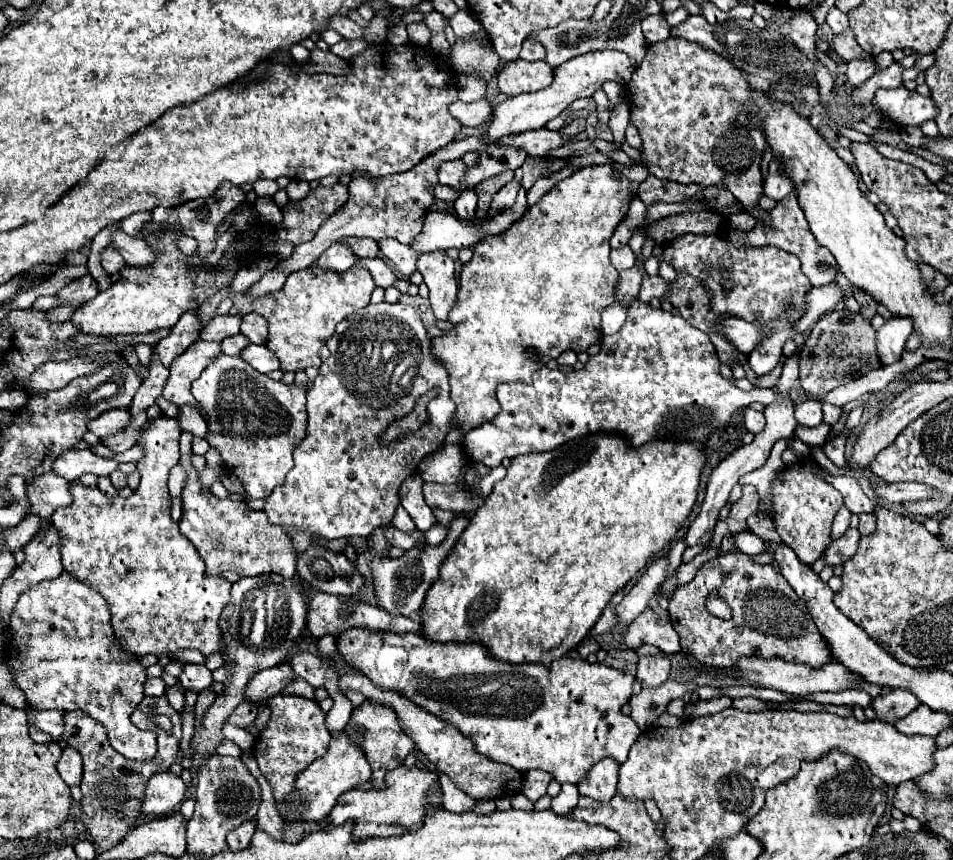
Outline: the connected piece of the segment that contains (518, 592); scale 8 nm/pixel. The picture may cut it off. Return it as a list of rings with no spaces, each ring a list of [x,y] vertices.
[[[593,433],[569,441],[549,453],[527,453],[515,457],[507,467],[507,475],[495,483],[489,497],[483,499],[483,505],[477,507],[473,517],[469,519],[467,529],[461,533],[457,545],[451,555],[441,565],[441,577],[427,591],[423,603],[423,637],[429,641],[457,641],[457,643],[479,643],[485,645],[493,655],[509,663],[543,663],[565,655],[569,649],[575,649],[583,637],[591,631],[591,627],[601,617],[603,609],[611,601],[611,597],[623,589],[631,579],[635,579],[641,569],[651,561],[653,555],[665,551],[665,547],[675,539],[677,531],[689,517],[695,501],[697,489],[701,481],[701,471],[705,465],[705,445],[697,441],[673,441],[673,439],[655,439],[641,447],[633,447],[623,435],[617,433]]]

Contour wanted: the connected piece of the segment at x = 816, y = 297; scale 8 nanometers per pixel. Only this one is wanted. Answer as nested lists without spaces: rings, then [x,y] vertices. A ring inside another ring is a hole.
[[[837,283],[833,285],[825,285],[821,289],[813,287],[807,293],[807,309],[801,317],[801,321],[797,323],[797,333],[805,333],[811,325],[815,325],[825,313],[833,311],[839,303],[841,303],[841,287]]]

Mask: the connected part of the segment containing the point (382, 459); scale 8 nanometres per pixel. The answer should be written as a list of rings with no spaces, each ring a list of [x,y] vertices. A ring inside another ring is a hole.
[[[369,303],[365,309],[351,313],[337,325],[333,337],[327,341],[331,355],[319,367],[319,375],[307,391],[309,425],[307,437],[293,453],[295,467],[287,473],[285,483],[275,487],[265,499],[265,513],[269,521],[273,525],[281,525],[297,555],[303,555],[309,547],[319,547],[321,539],[349,539],[355,535],[369,537],[379,525],[391,525],[399,505],[401,483],[419,471],[417,467],[423,457],[445,443],[445,435],[449,433],[451,419],[455,415],[455,405],[449,397],[447,371],[431,357],[429,347],[431,339],[419,313],[411,305],[403,303]],[[433,387],[439,387],[439,397],[427,405],[429,421],[419,431],[408,433],[399,441],[379,445],[377,435],[387,429],[393,419],[405,417],[415,407],[415,401]]]

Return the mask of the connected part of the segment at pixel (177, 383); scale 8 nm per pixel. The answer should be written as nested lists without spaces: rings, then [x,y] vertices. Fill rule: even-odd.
[[[197,341],[193,343],[177,361],[171,365],[171,375],[165,383],[163,397],[177,407],[191,405],[199,409],[191,395],[191,383],[201,375],[201,371],[221,355],[221,343],[217,341]]]

